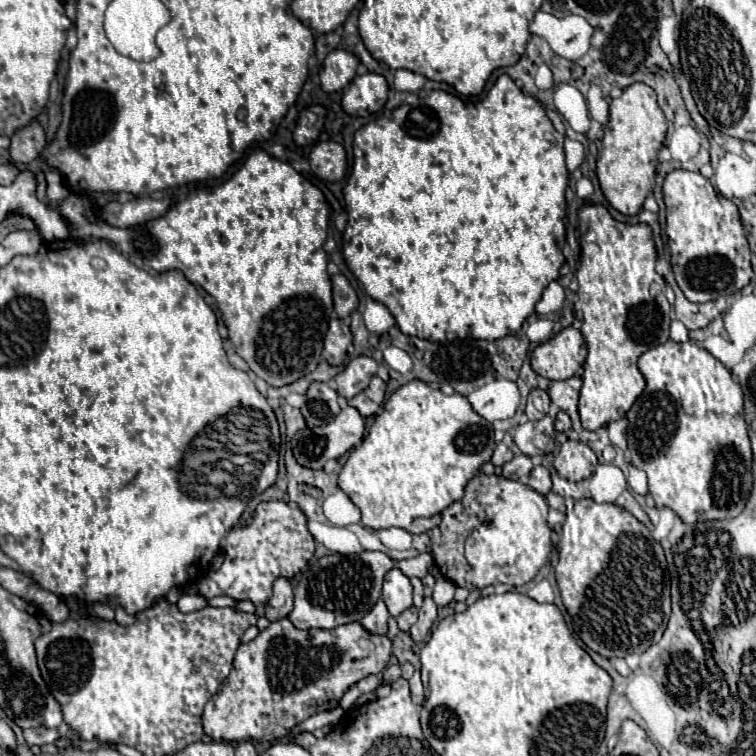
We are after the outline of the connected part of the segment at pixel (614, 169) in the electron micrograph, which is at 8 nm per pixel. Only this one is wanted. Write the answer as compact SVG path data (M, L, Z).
M632 83L610 103L610 121L604 127L602 151L596 161L600 189L608 203L624 215L636 215L654 187L656 157L666 135L666 117L656 103L656 93L644 83Z

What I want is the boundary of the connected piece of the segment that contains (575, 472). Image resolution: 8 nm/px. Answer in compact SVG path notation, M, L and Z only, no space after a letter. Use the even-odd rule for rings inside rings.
M566 441L562 443L553 465L564 479L582 481L590 477L590 473L594 473L598 459L596 459L596 453L586 443Z

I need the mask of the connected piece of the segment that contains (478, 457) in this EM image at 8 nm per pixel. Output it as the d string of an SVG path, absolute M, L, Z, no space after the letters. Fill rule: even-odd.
M414 379L384 403L362 445L342 466L338 487L360 509L364 527L408 529L414 519L434 517L458 501L466 483L480 473L480 465L490 461L492 451L492 425L472 409L464 395L444 395Z

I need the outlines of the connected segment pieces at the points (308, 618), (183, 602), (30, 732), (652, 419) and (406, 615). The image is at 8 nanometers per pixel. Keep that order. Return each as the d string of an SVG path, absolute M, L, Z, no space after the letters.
M362 551L358 555L326 555L318 561L312 561L308 569L302 573L296 589L294 589L294 609L288 615L288 619L294 623L298 629L334 629L346 623L356 623L378 603L380 591L382 591L382 579L390 569L402 569L410 571L408 578L418 577L422 579L428 573L428 567L432 567L432 555L422 553L414 559L402 559L394 563L386 553L376 553L376 551Z
M182 595L178 599L178 609L182 613L190 613L190 611L198 611L206 605L206 599L202 595Z
M38 727L38 729L26 729L26 731L24 731L24 737L26 737L28 747L34 747L34 745L42 747L42 745L46 745L46 743L54 743L54 741L60 737L60 733L58 733L56 729Z
M666 341L664 345L658 345L650 351L646 351L640 359L638 359L638 369L646 379L646 389L642 391L642 395L636 399L636 403L630 407L630 411L626 413L628 419L628 449L626 449L626 457L630 459L630 463L636 469L642 469L648 475L648 493L654 497L656 507L668 507L672 509L684 523L692 525L698 521L730 521L734 517L738 517L746 503L748 497L752 493L752 449L750 449L750 439L748 439L748 427L746 427L746 413L744 413L744 395L738 383L734 383L730 371L716 361L706 349L698 347L698 345L690 345L690 343L674 343L674 341Z
M414 606L410 607L410 609L406 609L404 613L400 613L398 617L396 617L396 621L398 621L398 627L402 629L402 631L410 631L410 627L416 623L418 619L418 609Z

